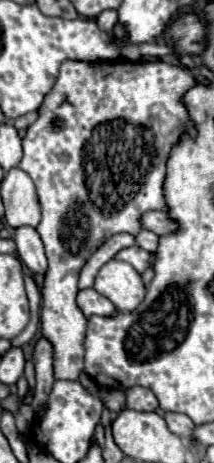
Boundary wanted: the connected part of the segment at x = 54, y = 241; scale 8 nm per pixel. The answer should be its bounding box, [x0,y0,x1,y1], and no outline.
[17,61,195,379]

